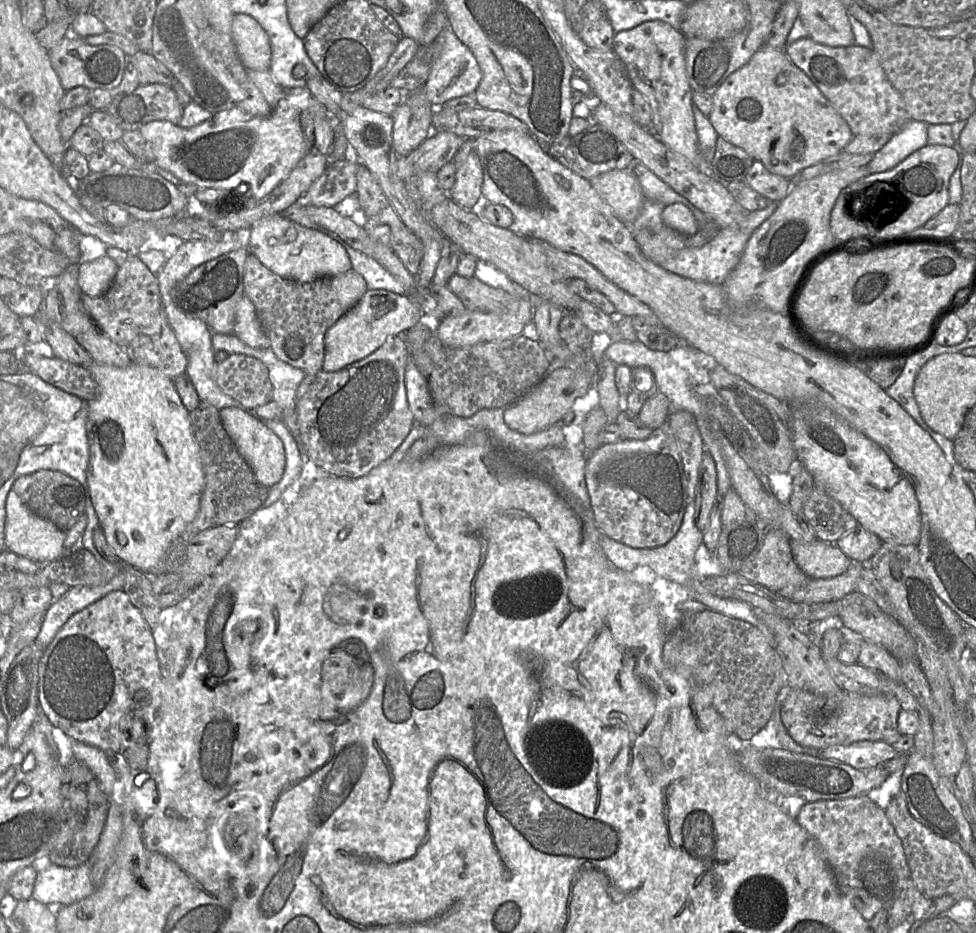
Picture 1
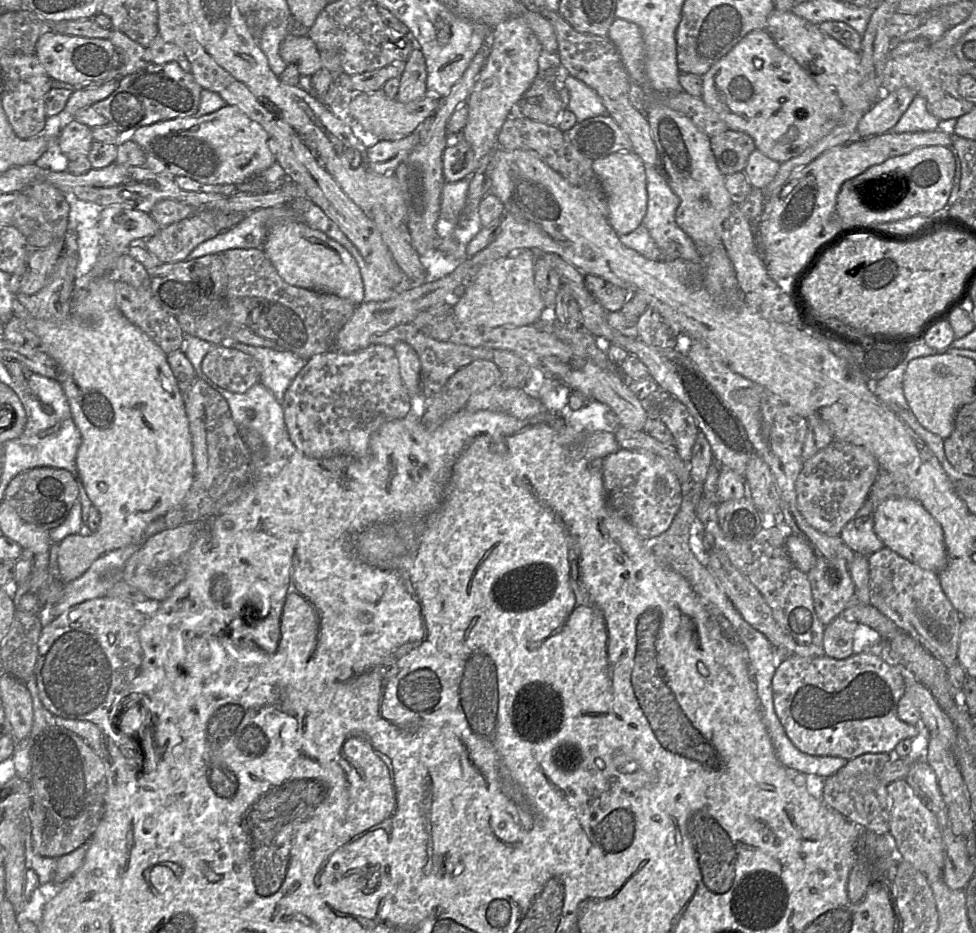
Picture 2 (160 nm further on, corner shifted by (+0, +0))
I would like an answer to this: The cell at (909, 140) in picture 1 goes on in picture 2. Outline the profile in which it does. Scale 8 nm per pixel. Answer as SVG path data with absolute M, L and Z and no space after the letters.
M915 95L897 124L887 133L914 133L937 130L939 120L927 108L925 98Z

